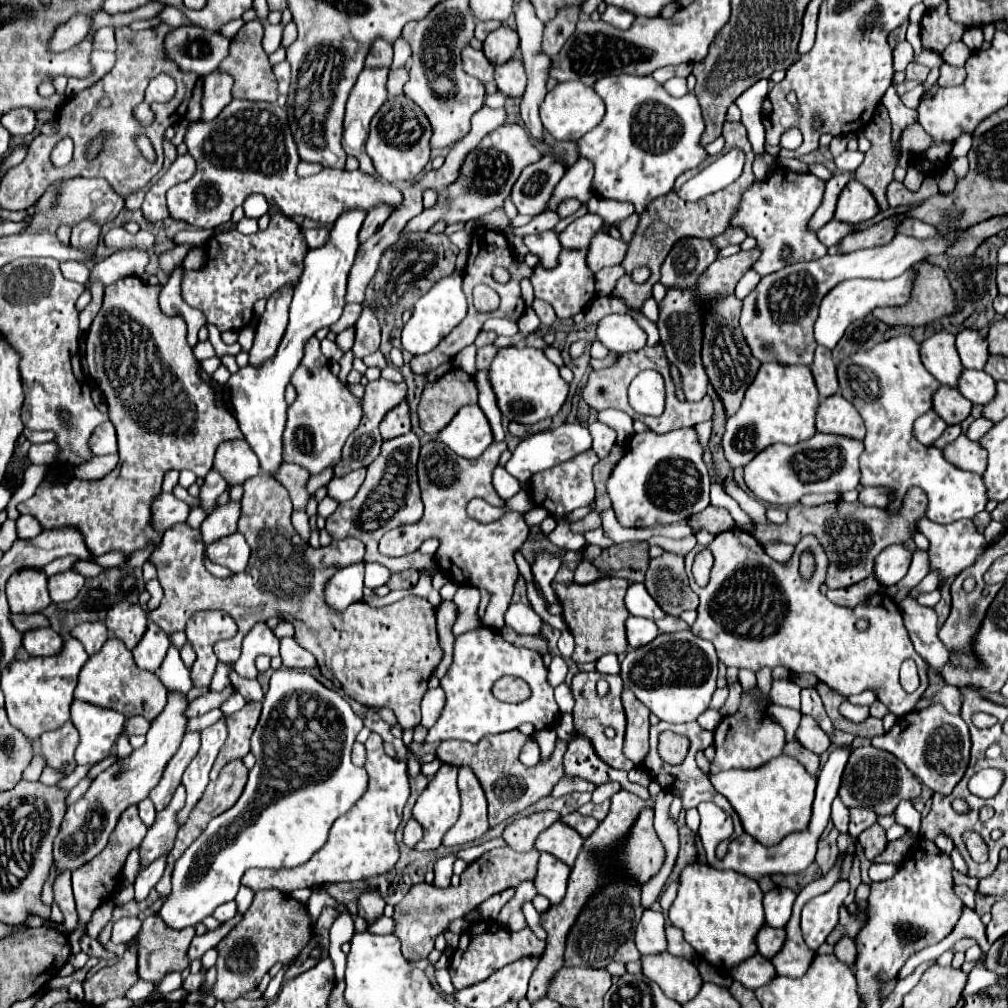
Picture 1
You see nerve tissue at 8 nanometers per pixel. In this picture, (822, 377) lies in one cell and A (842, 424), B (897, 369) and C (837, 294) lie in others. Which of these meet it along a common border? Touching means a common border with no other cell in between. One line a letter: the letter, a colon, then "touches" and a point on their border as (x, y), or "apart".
A: touches (830, 395)
B: touches (837, 377)
C: touches (825, 347)

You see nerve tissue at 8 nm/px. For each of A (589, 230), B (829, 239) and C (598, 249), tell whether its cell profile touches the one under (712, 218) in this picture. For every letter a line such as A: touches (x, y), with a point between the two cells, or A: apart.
A: apart
B: apart
C: touches (625, 254)

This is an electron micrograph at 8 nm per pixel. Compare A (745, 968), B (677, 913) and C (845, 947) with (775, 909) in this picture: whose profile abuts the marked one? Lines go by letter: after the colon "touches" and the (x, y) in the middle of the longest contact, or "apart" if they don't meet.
A: apart
B: touches (763, 909)
C: apart

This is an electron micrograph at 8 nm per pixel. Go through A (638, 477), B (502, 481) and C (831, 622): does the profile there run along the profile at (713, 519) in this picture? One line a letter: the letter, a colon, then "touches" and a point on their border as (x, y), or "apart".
A: touches (699, 512)
B: apart
C: touches (724, 531)

